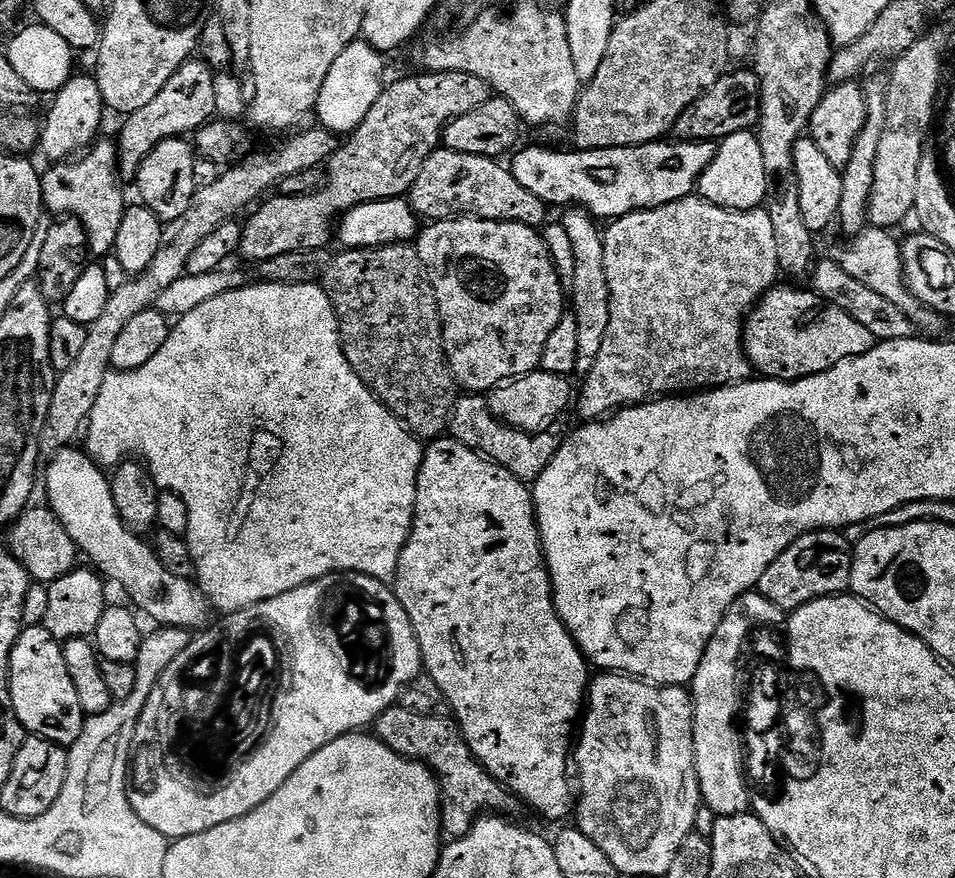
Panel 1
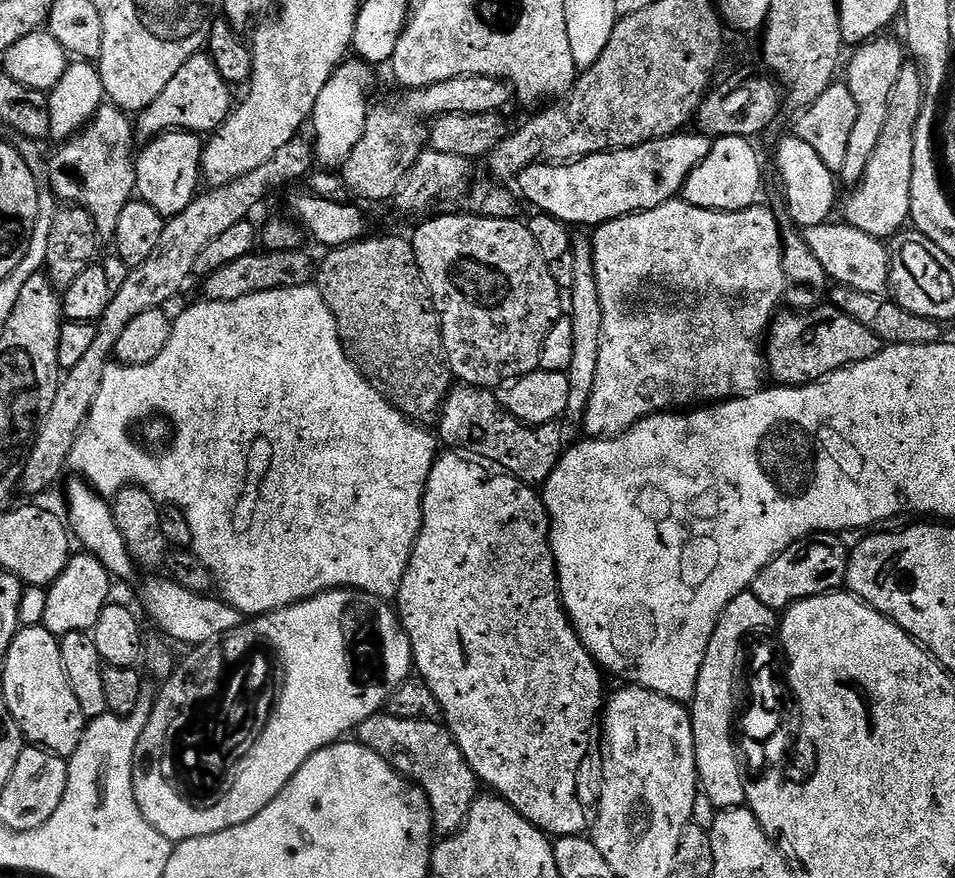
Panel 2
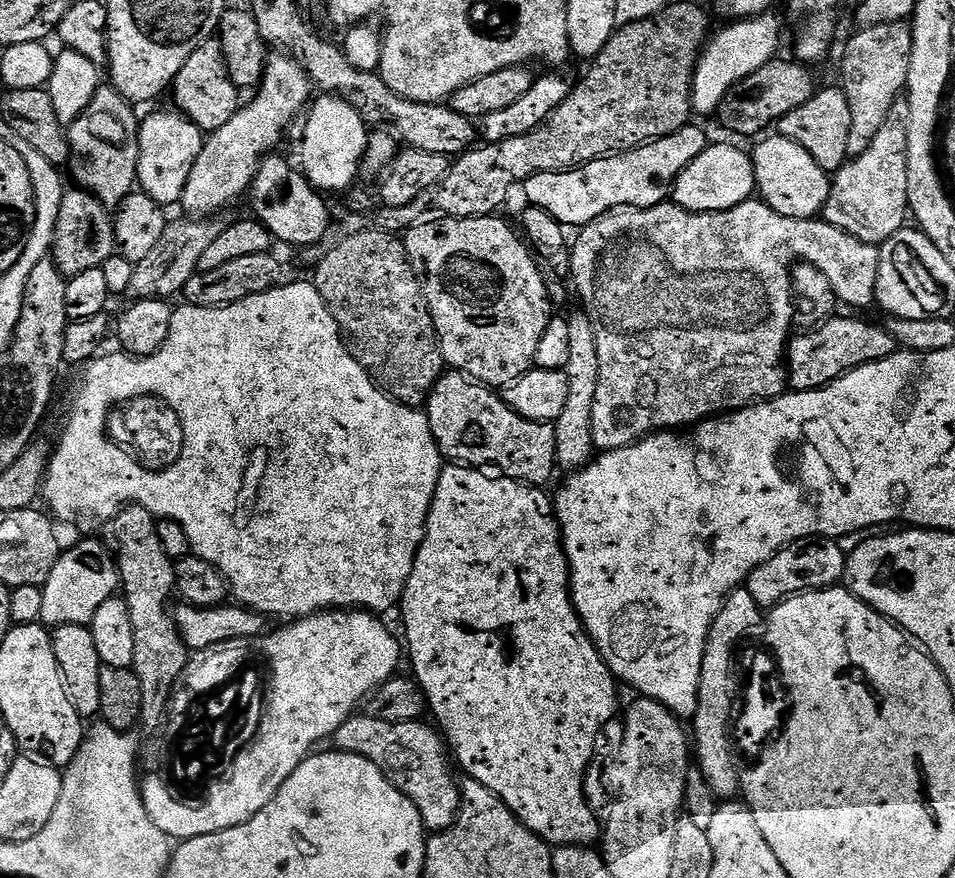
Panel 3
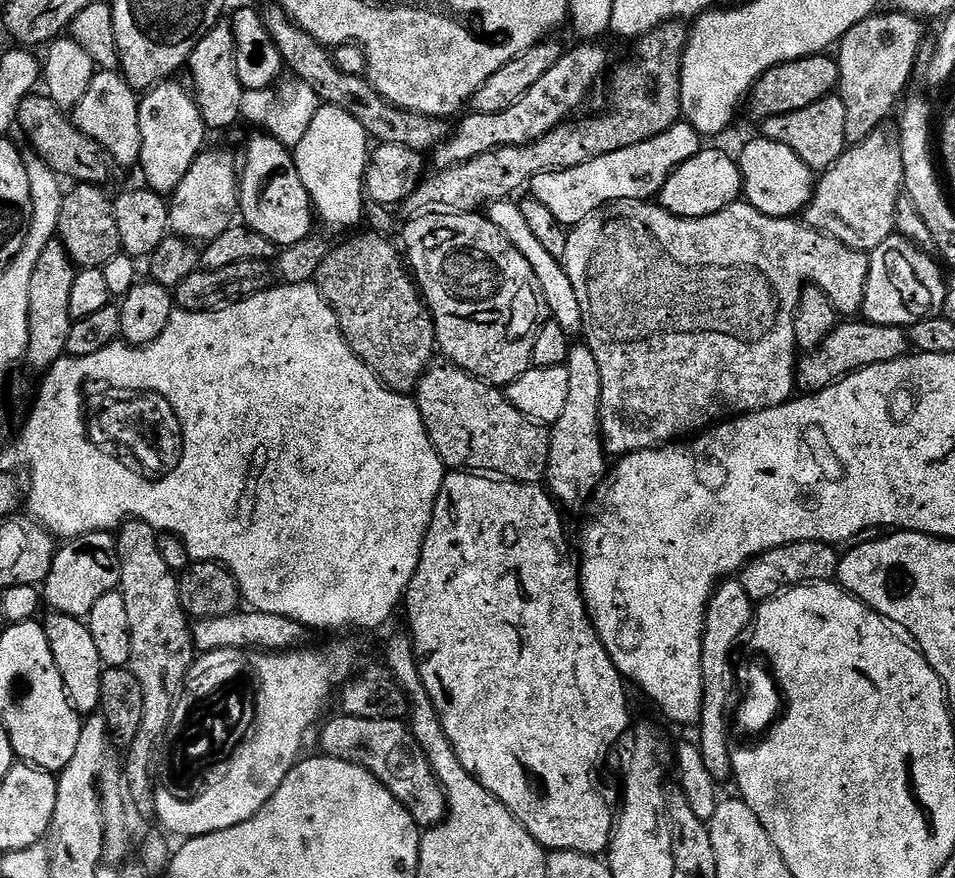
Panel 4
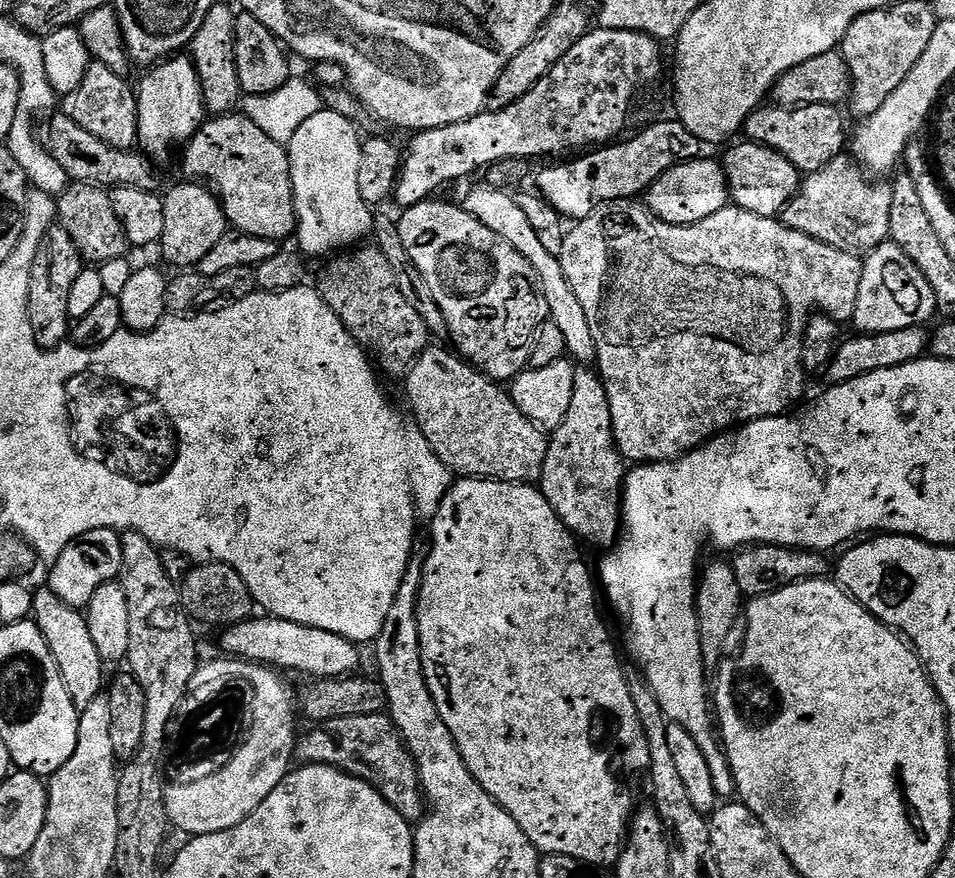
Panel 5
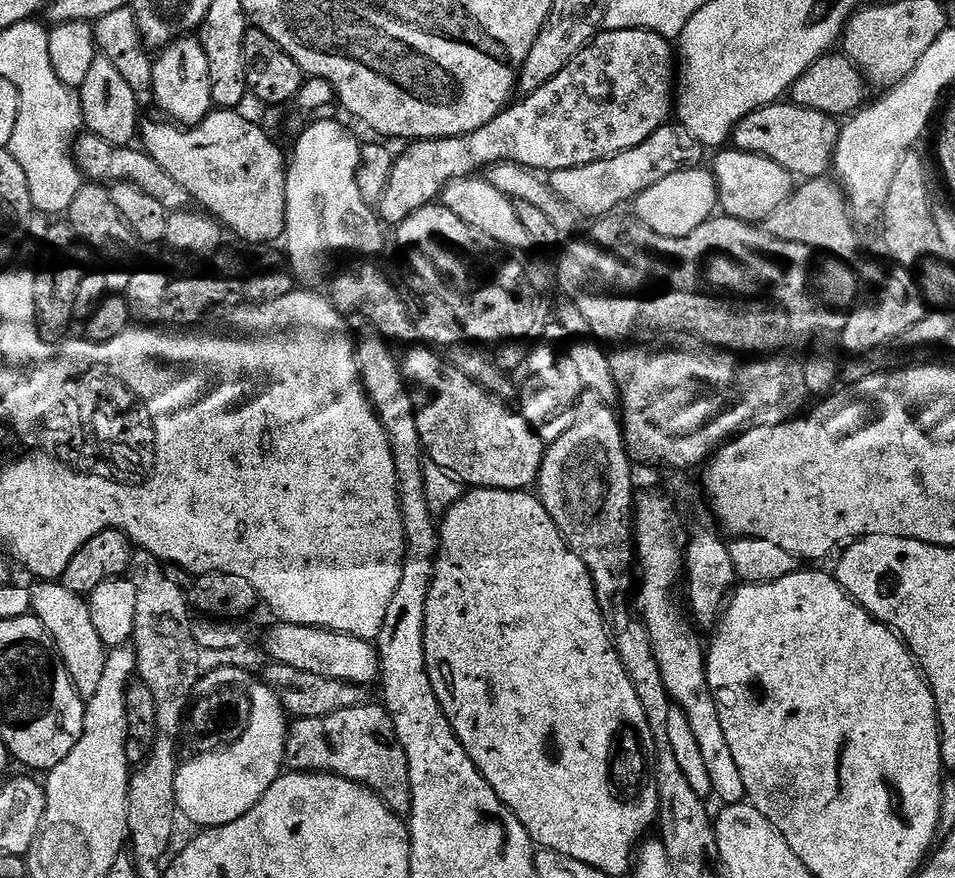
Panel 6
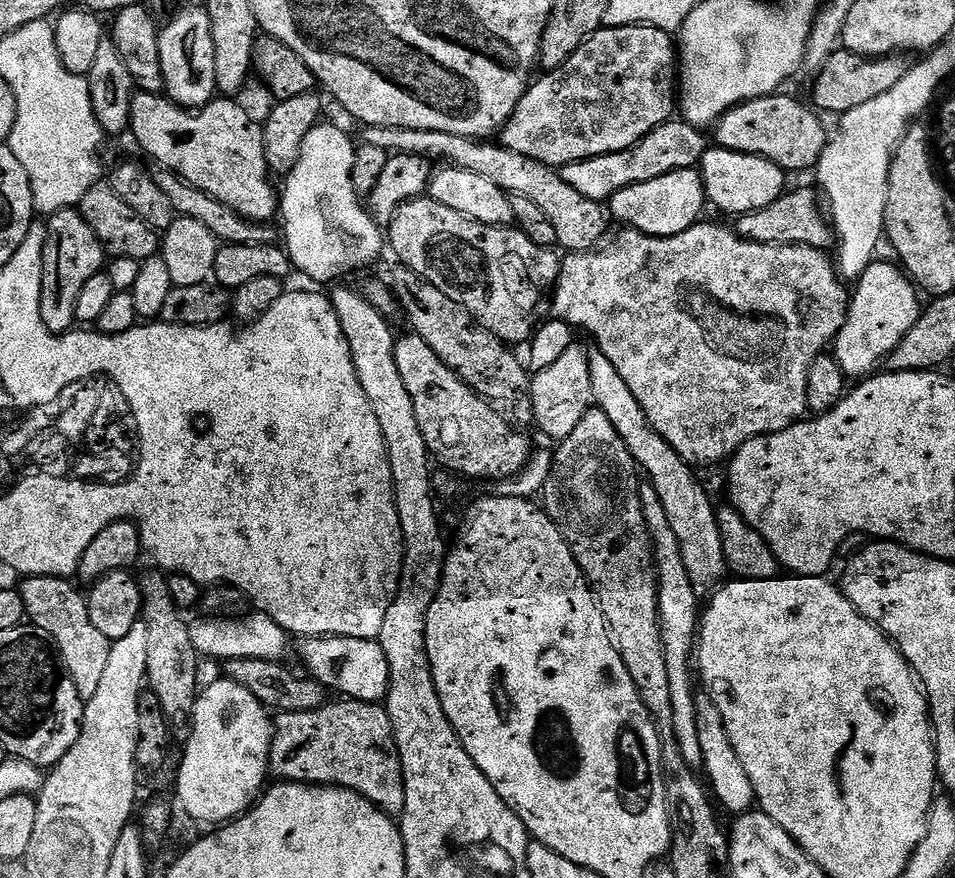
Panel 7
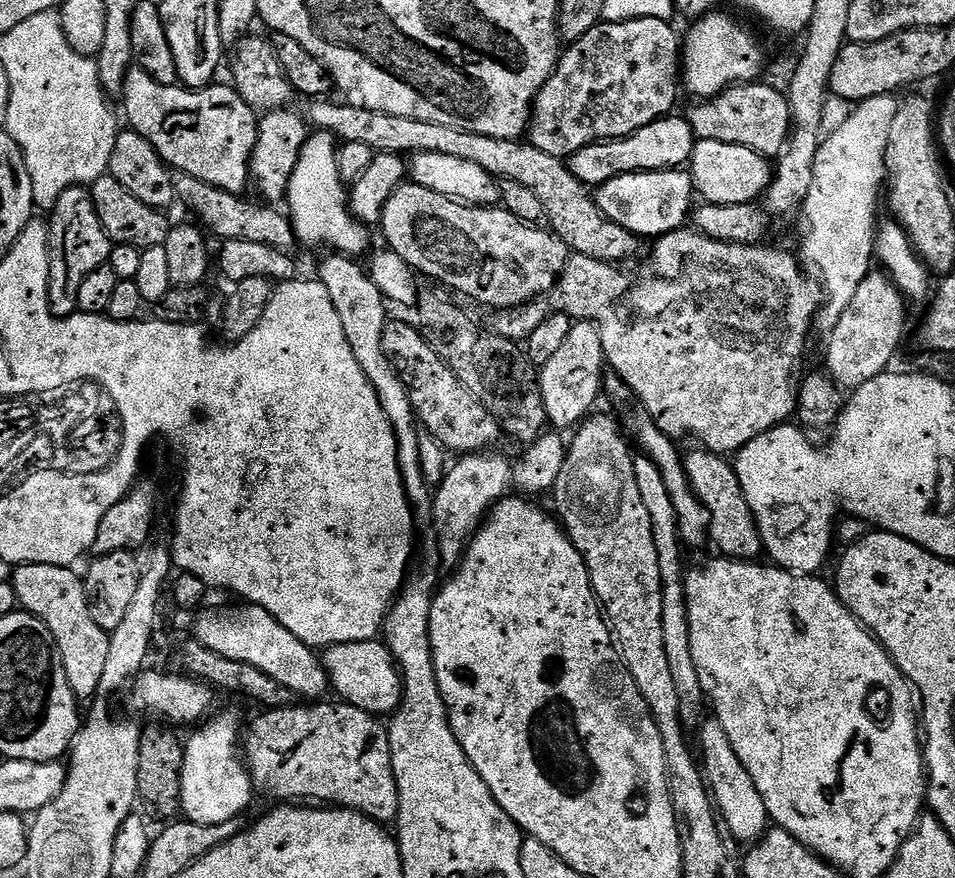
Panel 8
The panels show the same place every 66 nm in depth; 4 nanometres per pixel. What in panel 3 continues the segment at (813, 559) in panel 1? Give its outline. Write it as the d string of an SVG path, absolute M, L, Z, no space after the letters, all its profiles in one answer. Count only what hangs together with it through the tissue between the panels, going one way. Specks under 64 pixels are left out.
M811 536L786 546L777 556L762 562L748 576L746 587L762 610L771 610L781 600L800 592L817 592L820 588L835 588L844 579L845 549L840 549L830 536Z

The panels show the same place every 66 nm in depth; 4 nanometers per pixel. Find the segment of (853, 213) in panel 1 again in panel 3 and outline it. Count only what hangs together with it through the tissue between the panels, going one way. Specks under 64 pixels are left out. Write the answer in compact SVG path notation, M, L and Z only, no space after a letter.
M907 23L872 24L856 31L860 32L854 33L844 48L839 80L846 102L850 102L850 135L846 146L849 157L866 154L878 130L886 126L886 118L907 89L912 50L912 30Z

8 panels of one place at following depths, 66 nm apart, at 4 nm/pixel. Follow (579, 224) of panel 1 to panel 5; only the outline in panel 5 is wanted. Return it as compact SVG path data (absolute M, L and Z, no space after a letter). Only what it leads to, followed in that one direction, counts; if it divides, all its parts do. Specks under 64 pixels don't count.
M577 367L570 410L566 410L566 418L562 418L560 425L551 433L546 462L538 481L539 490L573 536L583 543L585 540L608 550L615 545L622 531L625 475L626 461L616 447L610 398L606 394L604 380L595 367Z

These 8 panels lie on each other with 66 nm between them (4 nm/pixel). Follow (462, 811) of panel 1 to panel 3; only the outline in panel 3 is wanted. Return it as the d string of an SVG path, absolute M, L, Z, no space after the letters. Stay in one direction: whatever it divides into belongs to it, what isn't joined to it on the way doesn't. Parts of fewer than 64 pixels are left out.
M353 714L349 720L338 726L334 737L335 747L341 752L365 756L396 789L422 814L422 822L429 833L445 832L460 812L462 788L447 768L450 756L446 751L446 741L431 723L420 720L406 723L382 722L367 714Z

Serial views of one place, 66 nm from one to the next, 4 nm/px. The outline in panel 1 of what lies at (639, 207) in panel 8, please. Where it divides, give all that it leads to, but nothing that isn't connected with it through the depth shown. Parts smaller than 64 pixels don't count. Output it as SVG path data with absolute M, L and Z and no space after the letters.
M755 131L730 134L730 138L719 141L716 157L702 174L698 185L698 195L701 200L709 200L719 208L731 208L734 212L749 212L752 208L763 205L766 194L766 166L762 162L762 146L758 142Z

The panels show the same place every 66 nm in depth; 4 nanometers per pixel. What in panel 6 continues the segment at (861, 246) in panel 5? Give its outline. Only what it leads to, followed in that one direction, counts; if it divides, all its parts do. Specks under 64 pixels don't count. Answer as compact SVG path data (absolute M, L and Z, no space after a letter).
M827 175L805 179L801 184L804 184L801 188L800 185L793 187L786 202L782 202L772 214L765 217L765 229L780 240L797 241L821 254L838 256L845 262L852 262L860 252L860 236L852 225L854 212L843 187Z

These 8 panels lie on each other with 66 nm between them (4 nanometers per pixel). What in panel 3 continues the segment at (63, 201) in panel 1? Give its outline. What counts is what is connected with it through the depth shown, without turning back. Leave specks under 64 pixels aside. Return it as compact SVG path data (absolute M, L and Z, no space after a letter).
M101 86L90 98L90 106L78 114L73 124L67 125L66 135L71 155L75 157L71 161L70 169L76 175L76 180L81 189L89 195L101 201L105 208L115 210L120 203L137 187L136 171L138 170L138 158L140 157L140 122L141 117L136 116L137 109L118 90L111 86Z

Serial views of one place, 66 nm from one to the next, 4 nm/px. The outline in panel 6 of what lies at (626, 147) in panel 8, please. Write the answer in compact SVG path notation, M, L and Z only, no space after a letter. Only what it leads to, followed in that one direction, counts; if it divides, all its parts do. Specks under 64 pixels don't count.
M669 122L662 125L650 138L646 138L646 142L627 148L625 152L615 152L613 156L577 168L551 173L550 183L564 200L577 206L581 213L593 212L593 217L599 218L619 209L616 207L623 200L631 201L640 192L666 178L667 175L699 165L704 155L704 145L698 142L698 138L694 138L694 134L690 134L690 130L686 130L679 122Z

